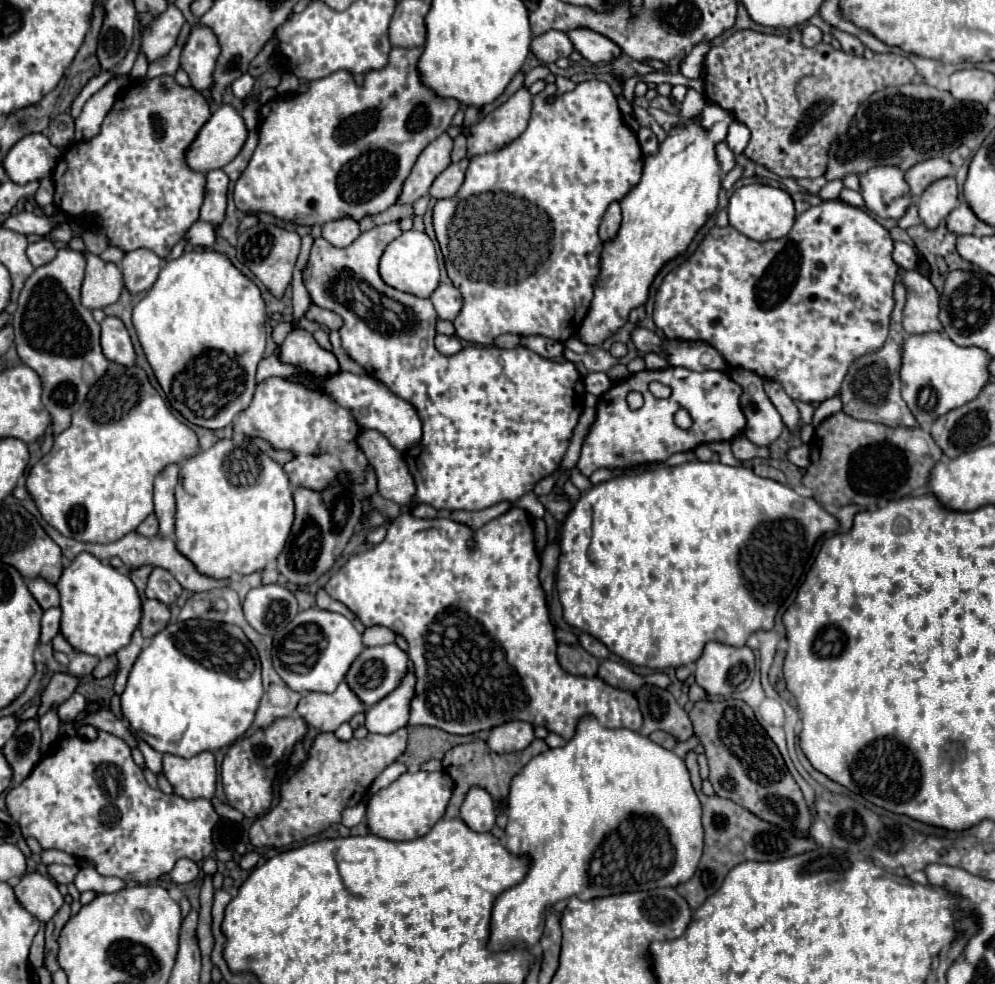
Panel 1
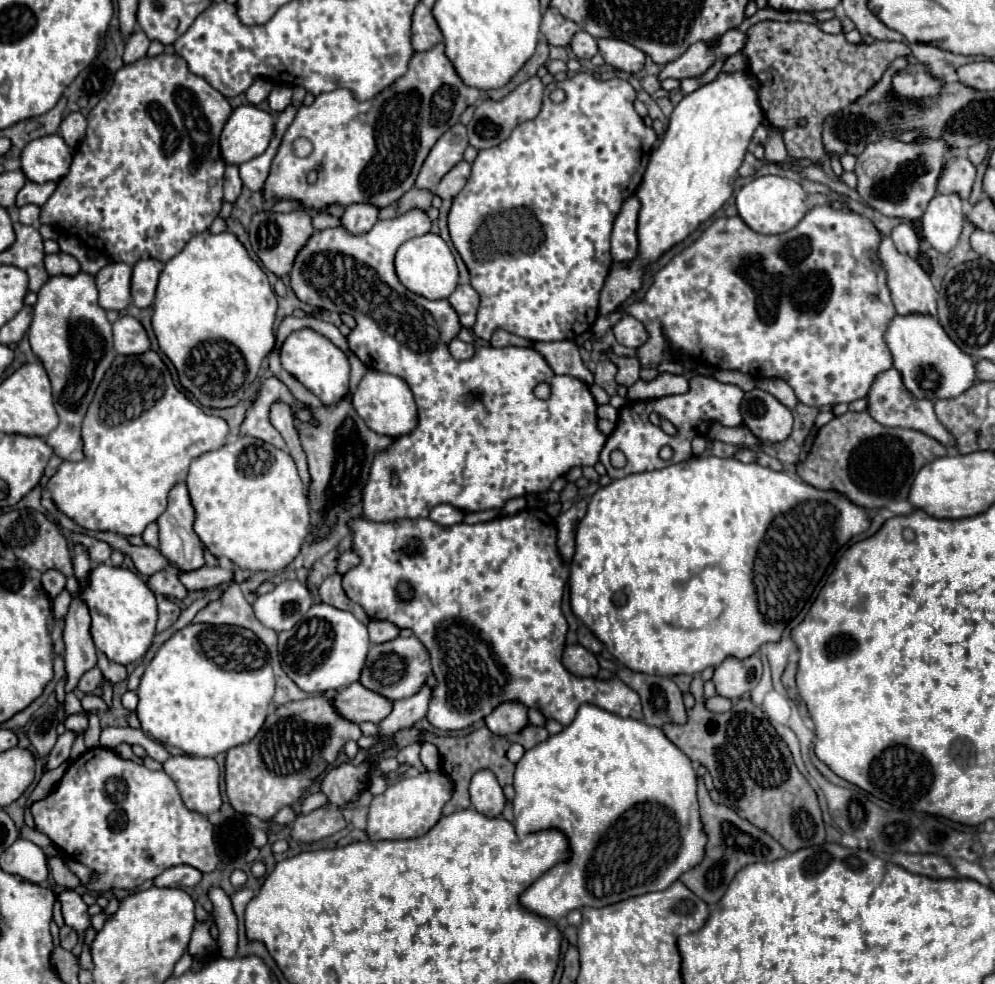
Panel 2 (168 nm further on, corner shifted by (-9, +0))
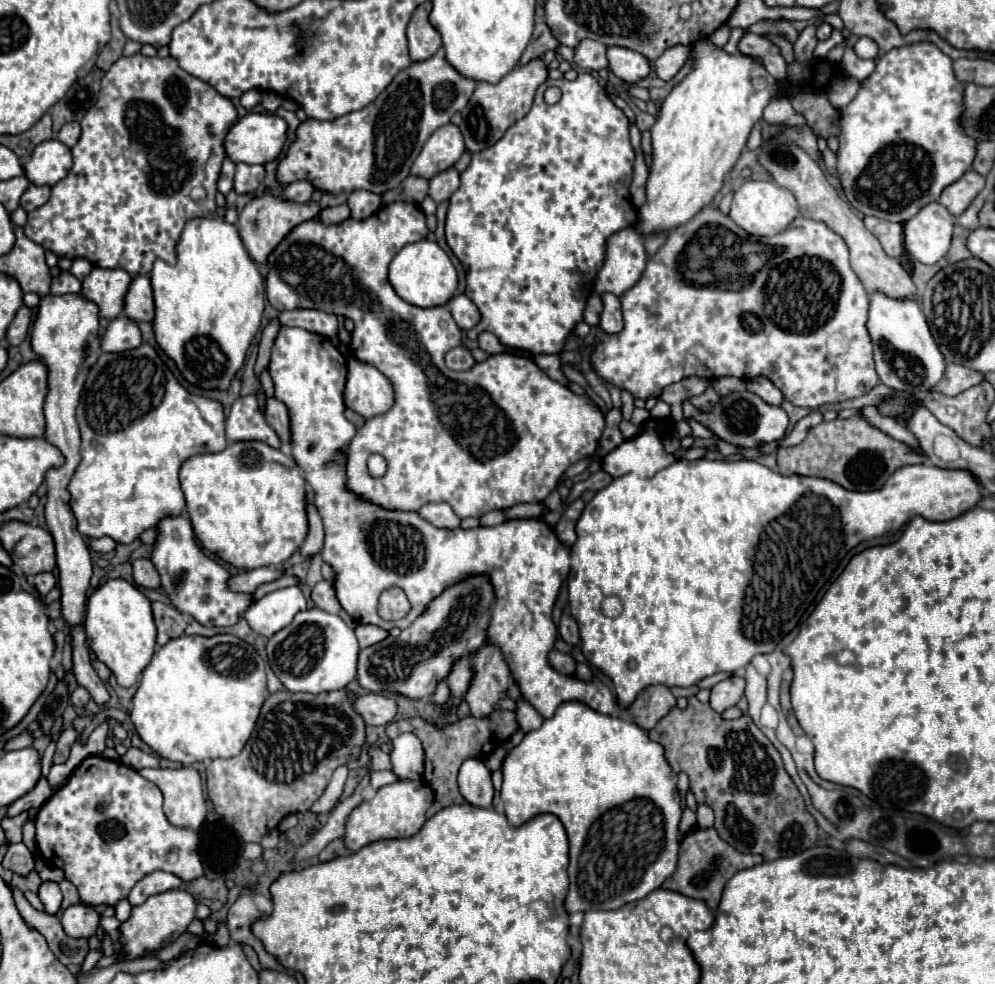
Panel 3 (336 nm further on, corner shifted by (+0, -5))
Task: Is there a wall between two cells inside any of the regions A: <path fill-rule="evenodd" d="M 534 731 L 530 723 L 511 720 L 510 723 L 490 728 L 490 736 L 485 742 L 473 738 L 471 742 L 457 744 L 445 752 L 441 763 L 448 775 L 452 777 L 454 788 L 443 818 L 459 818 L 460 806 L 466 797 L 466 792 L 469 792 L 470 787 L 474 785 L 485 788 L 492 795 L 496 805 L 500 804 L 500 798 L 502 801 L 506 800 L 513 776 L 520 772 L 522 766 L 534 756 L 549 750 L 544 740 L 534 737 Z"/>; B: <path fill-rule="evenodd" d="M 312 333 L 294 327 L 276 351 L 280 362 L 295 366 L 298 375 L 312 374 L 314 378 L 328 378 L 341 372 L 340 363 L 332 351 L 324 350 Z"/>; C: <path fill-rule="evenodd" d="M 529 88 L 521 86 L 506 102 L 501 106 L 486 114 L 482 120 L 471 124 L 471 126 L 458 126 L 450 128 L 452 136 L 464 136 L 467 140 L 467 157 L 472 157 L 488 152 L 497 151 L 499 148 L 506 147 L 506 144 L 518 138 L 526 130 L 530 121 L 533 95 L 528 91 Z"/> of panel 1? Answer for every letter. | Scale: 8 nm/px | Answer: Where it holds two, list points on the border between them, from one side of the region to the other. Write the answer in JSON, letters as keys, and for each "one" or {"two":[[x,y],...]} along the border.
{"A":{"two":[[534,737],[526,747],[502,753],[491,750],[485,741]]},"B":"one","C":"one"}

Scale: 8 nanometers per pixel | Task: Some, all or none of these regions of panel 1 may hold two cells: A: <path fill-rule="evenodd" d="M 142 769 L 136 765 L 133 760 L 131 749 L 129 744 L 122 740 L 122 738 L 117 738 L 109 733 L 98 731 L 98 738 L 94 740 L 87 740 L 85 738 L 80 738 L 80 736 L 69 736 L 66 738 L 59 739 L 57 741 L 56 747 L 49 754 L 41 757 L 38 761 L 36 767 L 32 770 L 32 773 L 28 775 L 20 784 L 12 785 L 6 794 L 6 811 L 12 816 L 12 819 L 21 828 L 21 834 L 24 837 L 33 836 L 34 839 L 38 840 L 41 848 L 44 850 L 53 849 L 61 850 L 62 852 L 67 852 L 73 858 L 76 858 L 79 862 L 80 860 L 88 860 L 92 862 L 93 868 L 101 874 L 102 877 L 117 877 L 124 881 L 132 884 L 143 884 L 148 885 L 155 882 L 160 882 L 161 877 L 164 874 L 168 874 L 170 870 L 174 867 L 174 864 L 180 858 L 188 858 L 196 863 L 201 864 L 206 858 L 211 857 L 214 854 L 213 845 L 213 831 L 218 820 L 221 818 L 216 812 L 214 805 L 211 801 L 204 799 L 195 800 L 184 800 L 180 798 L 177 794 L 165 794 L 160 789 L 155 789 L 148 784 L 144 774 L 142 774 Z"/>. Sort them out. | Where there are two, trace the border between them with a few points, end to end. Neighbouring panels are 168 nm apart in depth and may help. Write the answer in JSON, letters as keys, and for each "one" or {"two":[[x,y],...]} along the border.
{"A":"one"}

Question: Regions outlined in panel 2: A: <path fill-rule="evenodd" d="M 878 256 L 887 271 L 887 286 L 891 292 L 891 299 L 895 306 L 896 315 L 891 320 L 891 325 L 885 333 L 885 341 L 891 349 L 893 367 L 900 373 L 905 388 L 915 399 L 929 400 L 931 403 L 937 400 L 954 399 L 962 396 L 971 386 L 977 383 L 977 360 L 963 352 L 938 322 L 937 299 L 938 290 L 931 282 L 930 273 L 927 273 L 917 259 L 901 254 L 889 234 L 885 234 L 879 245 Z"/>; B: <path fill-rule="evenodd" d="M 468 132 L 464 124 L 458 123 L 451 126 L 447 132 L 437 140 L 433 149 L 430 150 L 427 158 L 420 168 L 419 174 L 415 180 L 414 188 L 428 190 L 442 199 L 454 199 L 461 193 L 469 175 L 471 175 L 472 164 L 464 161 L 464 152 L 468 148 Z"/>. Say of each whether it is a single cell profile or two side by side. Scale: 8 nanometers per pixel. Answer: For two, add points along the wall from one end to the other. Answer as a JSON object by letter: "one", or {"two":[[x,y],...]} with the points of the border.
{"A":{"two":[[896,314],[919,313],[933,315],[936,318]]},"B":{"two":[[463,161],[459,161],[438,182],[433,193]]}}

